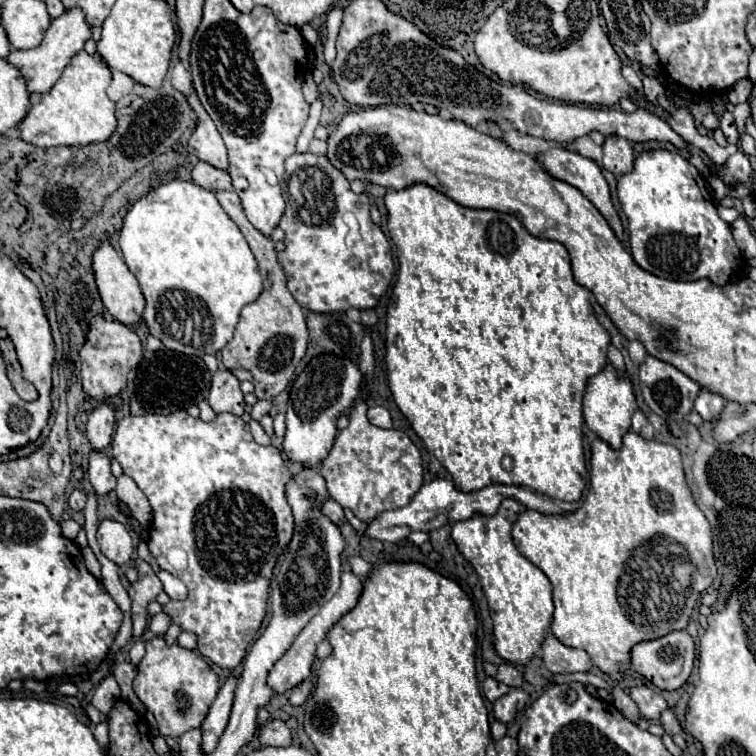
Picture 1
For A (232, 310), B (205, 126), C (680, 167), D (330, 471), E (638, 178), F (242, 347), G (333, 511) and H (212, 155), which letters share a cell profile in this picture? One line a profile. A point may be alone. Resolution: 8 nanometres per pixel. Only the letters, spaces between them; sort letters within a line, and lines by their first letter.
A
B H
C E
D
F
G

